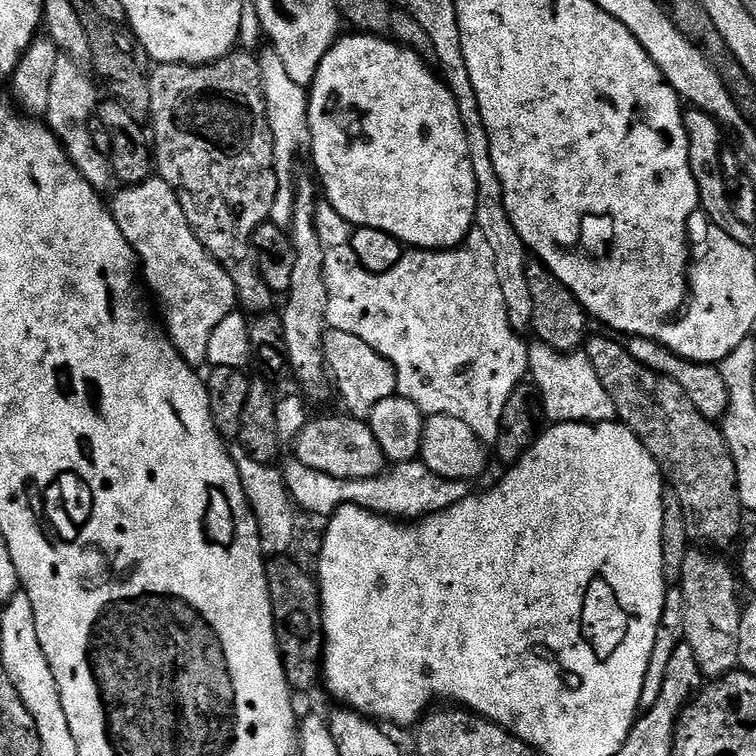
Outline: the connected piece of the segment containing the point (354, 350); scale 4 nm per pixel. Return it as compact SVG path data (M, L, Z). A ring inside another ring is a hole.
M337 328L325 331L324 360L328 363L335 389L337 386L345 406L349 408L345 409L353 417L366 418L380 402L397 395L396 367L354 334L346 334Z

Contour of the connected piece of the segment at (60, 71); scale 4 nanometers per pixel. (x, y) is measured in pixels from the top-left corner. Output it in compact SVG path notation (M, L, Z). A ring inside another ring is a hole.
M62 56L58 67L54 70L53 81L50 82L49 105L46 123L53 133L61 140L68 156L76 168L97 191L105 191L109 182L113 181L111 161L99 150L88 126L92 116L95 117L100 105L99 87L91 73L81 63Z

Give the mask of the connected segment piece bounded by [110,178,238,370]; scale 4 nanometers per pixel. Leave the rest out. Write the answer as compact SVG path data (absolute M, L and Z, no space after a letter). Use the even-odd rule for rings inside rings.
M149 178L141 184L129 184L119 190L121 192L113 200L110 200L112 214L118 222L118 226L127 236L128 243L132 245L137 254L146 284L146 279L148 279L147 287L150 292L150 287L152 287L153 294L160 299L160 304L164 307L162 320L166 325L168 337L190 367L197 370L203 369L208 364L210 336L214 326L218 326L218 322L222 322L222 318L237 311L238 301L234 282L230 278L230 274L226 274L224 267L204 249L202 242L194 234L194 230L182 210L182 202L178 202L178 194L169 184L159 178Z

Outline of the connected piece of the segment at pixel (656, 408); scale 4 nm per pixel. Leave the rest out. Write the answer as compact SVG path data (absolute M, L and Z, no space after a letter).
M589 335L587 356L614 400L617 417L629 428L638 430L640 441L659 464L671 491L678 494L689 541L713 544L716 548L734 543L740 536L742 505L736 463L723 431L692 405L678 382L642 366L623 343L608 336Z

